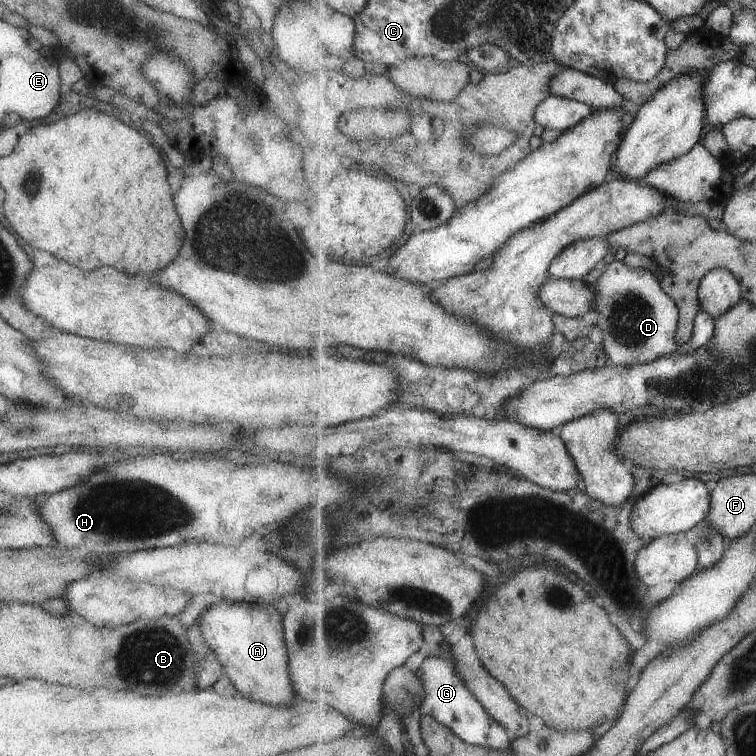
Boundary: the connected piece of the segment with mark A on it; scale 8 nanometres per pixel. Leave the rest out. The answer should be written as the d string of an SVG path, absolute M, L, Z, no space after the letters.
M221 599L220 604L210 606L197 620L204 642L216 654L236 690L252 702L290 704L294 698L288 680L288 650L282 619L280 612L269 604Z

